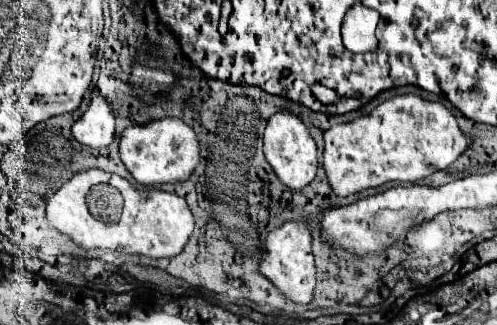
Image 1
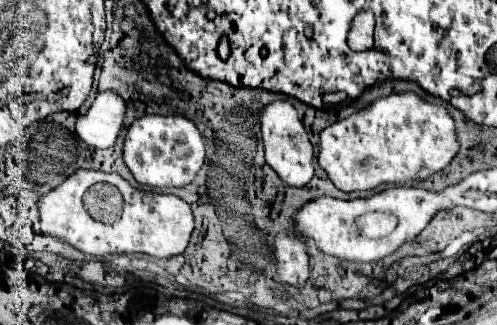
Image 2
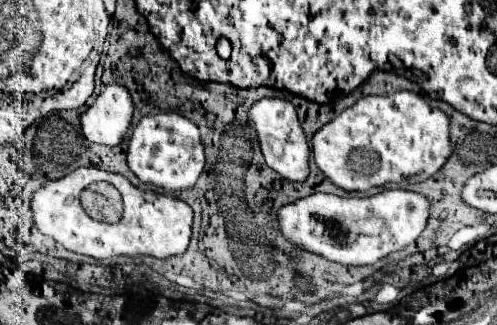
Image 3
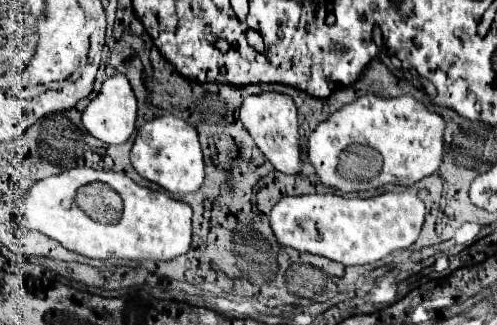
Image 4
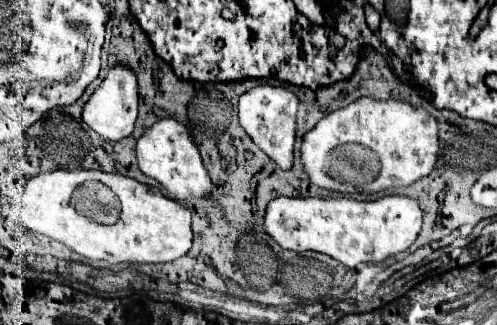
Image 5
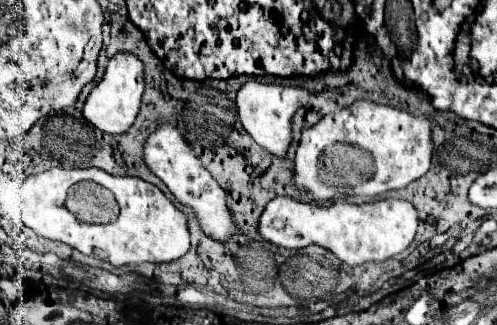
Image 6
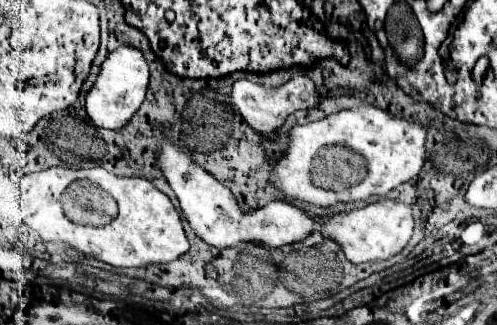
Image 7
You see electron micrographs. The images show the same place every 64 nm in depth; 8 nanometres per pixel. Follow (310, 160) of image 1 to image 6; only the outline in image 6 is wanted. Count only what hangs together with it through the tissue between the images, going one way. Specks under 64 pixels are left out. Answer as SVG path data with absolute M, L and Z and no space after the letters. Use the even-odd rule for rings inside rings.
M246 82L240 86L236 94L238 104L238 118L246 132L268 152L276 156L284 156L292 136L290 136L290 120L294 112L310 100L310 92L302 86L282 86L282 84L260 84L260 82Z

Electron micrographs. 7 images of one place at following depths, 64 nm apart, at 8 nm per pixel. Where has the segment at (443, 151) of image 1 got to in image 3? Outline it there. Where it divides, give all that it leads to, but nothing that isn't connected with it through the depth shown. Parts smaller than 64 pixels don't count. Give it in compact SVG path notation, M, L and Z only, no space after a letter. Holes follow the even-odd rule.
M414 92L364 96L314 134L312 152L324 176L346 192L364 192L390 182L422 182L436 174L452 154L448 116L438 108L430 108ZM362 152L370 156L360 156Z

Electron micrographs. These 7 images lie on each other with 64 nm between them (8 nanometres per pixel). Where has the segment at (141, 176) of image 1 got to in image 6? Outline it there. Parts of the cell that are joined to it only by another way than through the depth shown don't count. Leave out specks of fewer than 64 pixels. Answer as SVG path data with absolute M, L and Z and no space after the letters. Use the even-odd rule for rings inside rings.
M162 124L144 146L144 160L148 168L168 186L168 190L176 196L176 200L194 212L200 230L212 238L214 242L224 242L234 234L240 234L240 226L232 218L232 210L226 204L226 190L216 184L210 172L196 158L192 148L186 144L182 134L174 130L170 124Z

